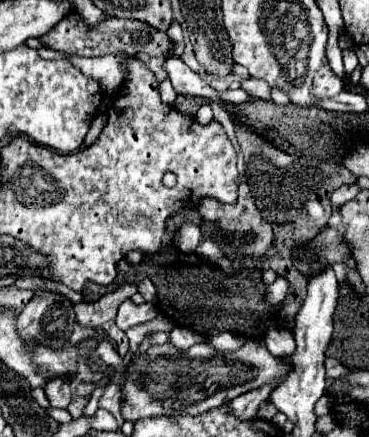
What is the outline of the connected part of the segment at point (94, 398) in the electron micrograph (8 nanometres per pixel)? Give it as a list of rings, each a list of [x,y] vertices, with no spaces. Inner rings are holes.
[[[106,386],[97,387],[93,393],[91,393],[91,397],[89,397],[89,403],[87,403],[87,407],[83,409],[83,417],[91,417],[93,413],[95,413],[95,409],[99,409],[99,397],[103,395]]]

